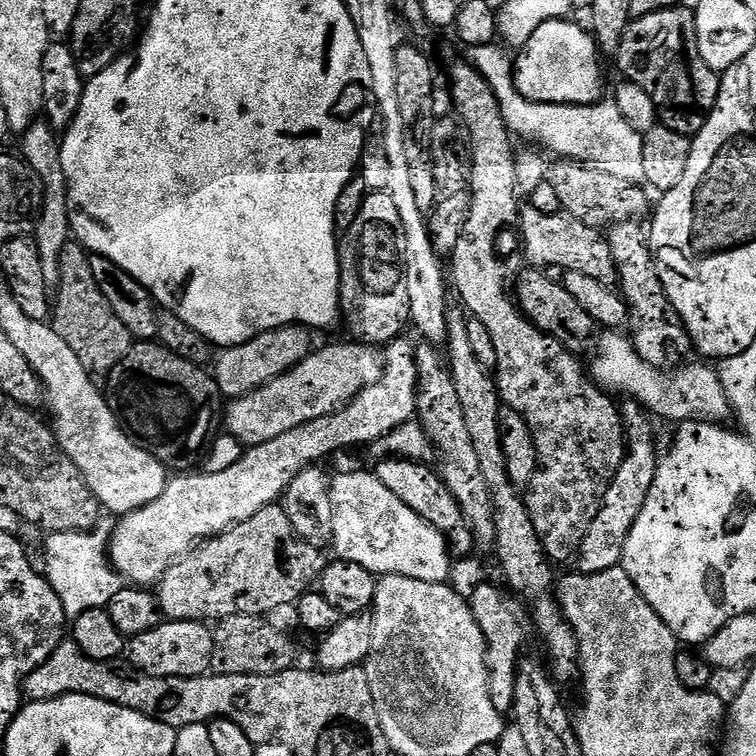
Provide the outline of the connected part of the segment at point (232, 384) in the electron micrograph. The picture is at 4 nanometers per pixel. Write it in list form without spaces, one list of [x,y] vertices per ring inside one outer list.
[[[285,324],[283,328],[275,328],[241,344],[225,347],[221,351],[224,353],[221,356],[219,353],[214,360],[214,375],[221,397],[239,398],[250,394],[278,378],[283,372],[289,372],[291,368],[301,364],[314,351],[311,335],[313,336],[313,333],[307,327]]]

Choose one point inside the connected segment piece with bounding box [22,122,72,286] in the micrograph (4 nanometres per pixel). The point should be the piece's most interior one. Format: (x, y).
(42, 143)

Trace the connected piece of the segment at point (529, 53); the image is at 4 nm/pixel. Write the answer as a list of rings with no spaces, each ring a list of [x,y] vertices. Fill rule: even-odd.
[[[559,19],[552,20],[548,22],[544,22],[542,26],[537,28],[530,36],[530,40],[521,48],[519,51],[520,56],[517,55],[515,64],[513,65],[513,76],[515,78],[515,86],[518,91],[523,94],[525,98],[530,101],[538,101],[540,104],[592,104],[597,103],[601,96],[602,92],[602,82],[600,80],[600,51],[596,47],[596,41],[594,40],[592,34],[584,27],[584,29],[580,28],[578,25],[570,22],[571,20],[567,19]]]

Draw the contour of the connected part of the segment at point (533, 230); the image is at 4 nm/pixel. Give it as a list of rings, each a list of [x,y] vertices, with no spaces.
[[[524,206],[520,209],[520,238],[522,241],[523,255],[528,255],[527,263],[541,270],[556,270],[560,268],[564,272],[581,272],[589,278],[602,282],[602,286],[613,287],[617,283],[616,263],[614,254],[610,254],[607,235],[601,229],[586,226],[578,218],[574,218],[568,212],[557,210],[555,212],[543,212],[531,206]]]

